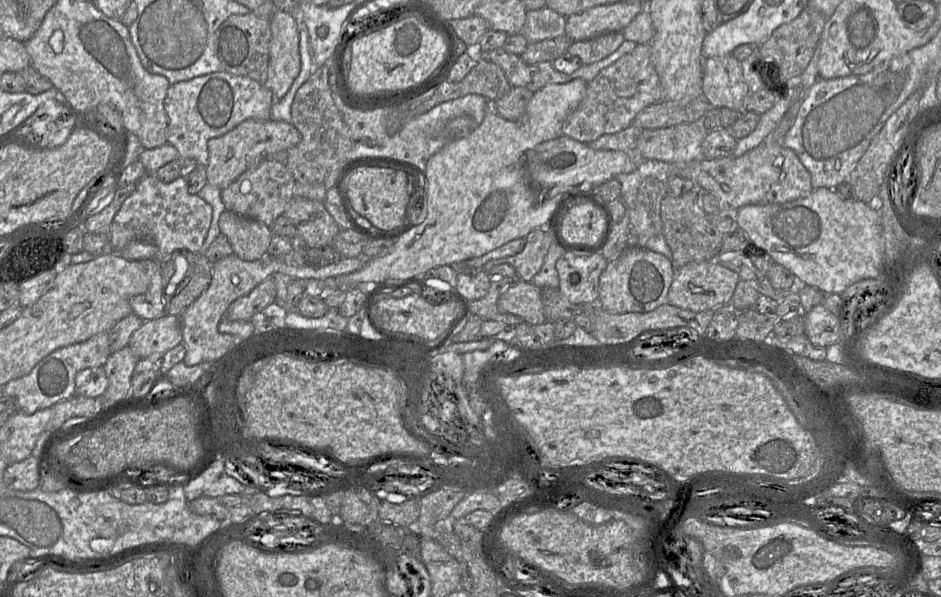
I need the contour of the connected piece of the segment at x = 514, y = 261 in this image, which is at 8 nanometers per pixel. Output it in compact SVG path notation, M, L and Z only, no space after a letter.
M537 228L525 237L525 246L521 252L514 256L490 260L483 266L483 270L489 273L497 265L510 264L521 280L530 282L542 268L551 243L552 236L547 228Z

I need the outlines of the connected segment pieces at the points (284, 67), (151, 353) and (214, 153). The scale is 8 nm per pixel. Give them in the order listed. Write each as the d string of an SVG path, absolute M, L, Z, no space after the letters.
M275 10L270 17L268 77L263 84L273 93L273 102L290 89L301 70L299 32L293 13Z
M164 315L143 321L142 326L132 334L128 347L138 359L160 358L182 342L180 316Z
M247 119L224 135L209 139L209 161L205 167L207 183L222 190L245 171L255 168L263 160L271 159L276 152L289 150L300 140L301 135L291 122Z

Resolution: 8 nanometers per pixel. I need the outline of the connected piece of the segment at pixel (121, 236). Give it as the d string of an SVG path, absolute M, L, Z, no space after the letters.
M148 174L122 203L111 223L108 238L115 253L120 253L131 241L151 241L158 247L157 261L177 250L199 252L211 225L212 212L210 204L188 192L185 177L164 183L155 174Z

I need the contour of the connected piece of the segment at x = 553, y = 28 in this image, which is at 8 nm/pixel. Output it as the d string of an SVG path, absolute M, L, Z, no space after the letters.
M543 7L538 10L529 10L521 35L528 44L547 39L565 36L566 17L556 11Z

